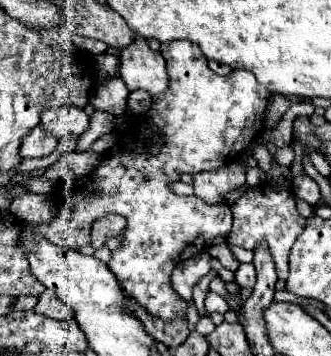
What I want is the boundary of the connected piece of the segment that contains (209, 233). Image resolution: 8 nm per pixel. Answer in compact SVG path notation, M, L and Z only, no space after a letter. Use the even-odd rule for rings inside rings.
M177 40L177 42L165 42L161 44L161 54L167 62L167 74L169 74L169 96L161 94L161 98L153 98L147 118L143 122L143 132L137 136L130 136L123 129L125 140L117 142L113 152L105 152L101 156L99 166L89 174L77 180L77 188L73 192L73 210L64 210L65 206L57 205L55 220L47 224L29 223L29 228L35 229L40 236L45 237L51 243L65 248L79 250L81 246L91 244L91 226L97 218L103 218L105 214L121 214L127 218L127 230L125 230L125 242L119 252L113 254L109 266L115 274L117 282L125 290L127 296L135 298L141 306L145 306L151 314L159 316L161 320L169 322L171 318L185 316L185 300L171 288L169 276L171 270L195 254L203 252L209 240L213 238L227 238L232 228L231 208L224 202L221 204L205 204L203 200L191 196L183 197L171 190L171 184L179 180L183 172L199 174L205 170L215 170L219 166L225 166L234 161L253 144L253 140L259 136L263 128L263 114L267 106L269 92L265 86L261 86L249 70L231 70L227 76L217 76L209 70L207 58L201 54L199 46L189 40ZM161 136L161 142L157 144L155 138Z

